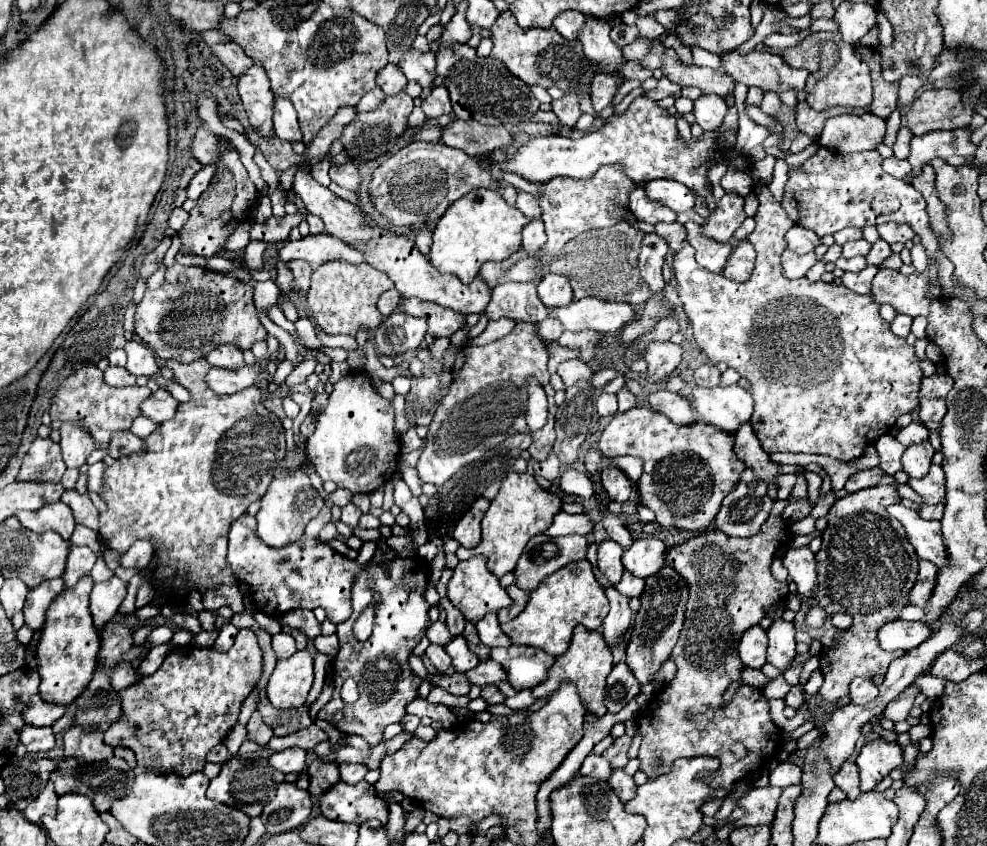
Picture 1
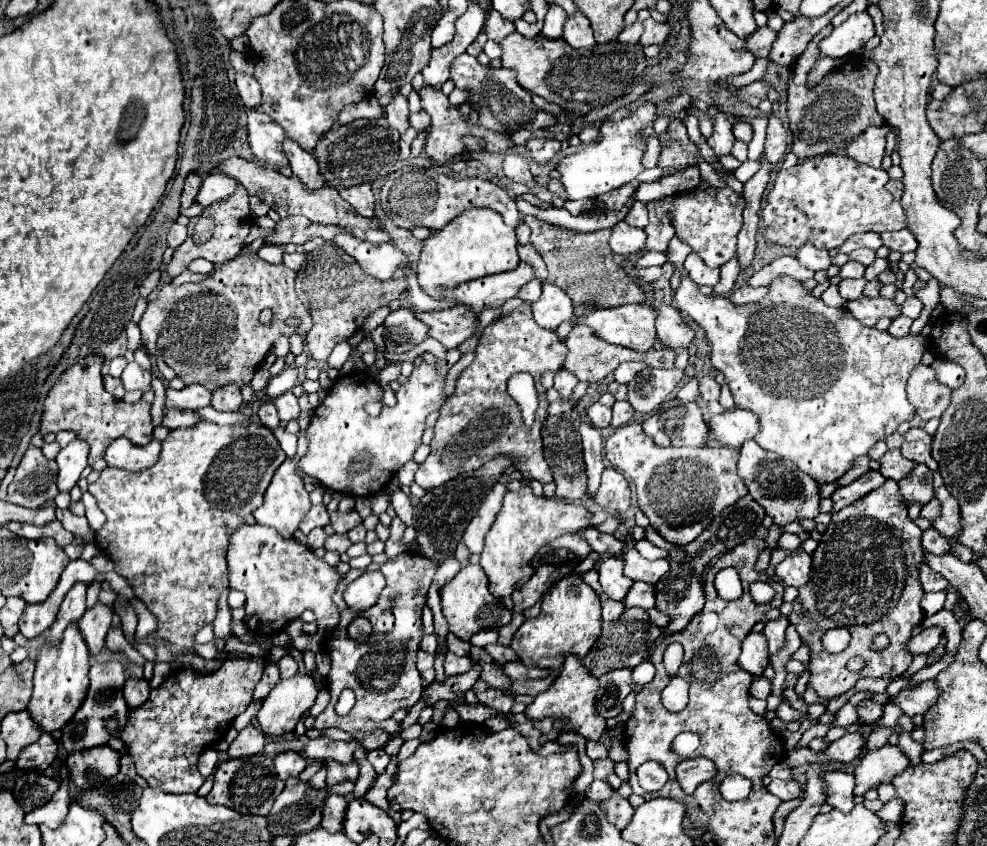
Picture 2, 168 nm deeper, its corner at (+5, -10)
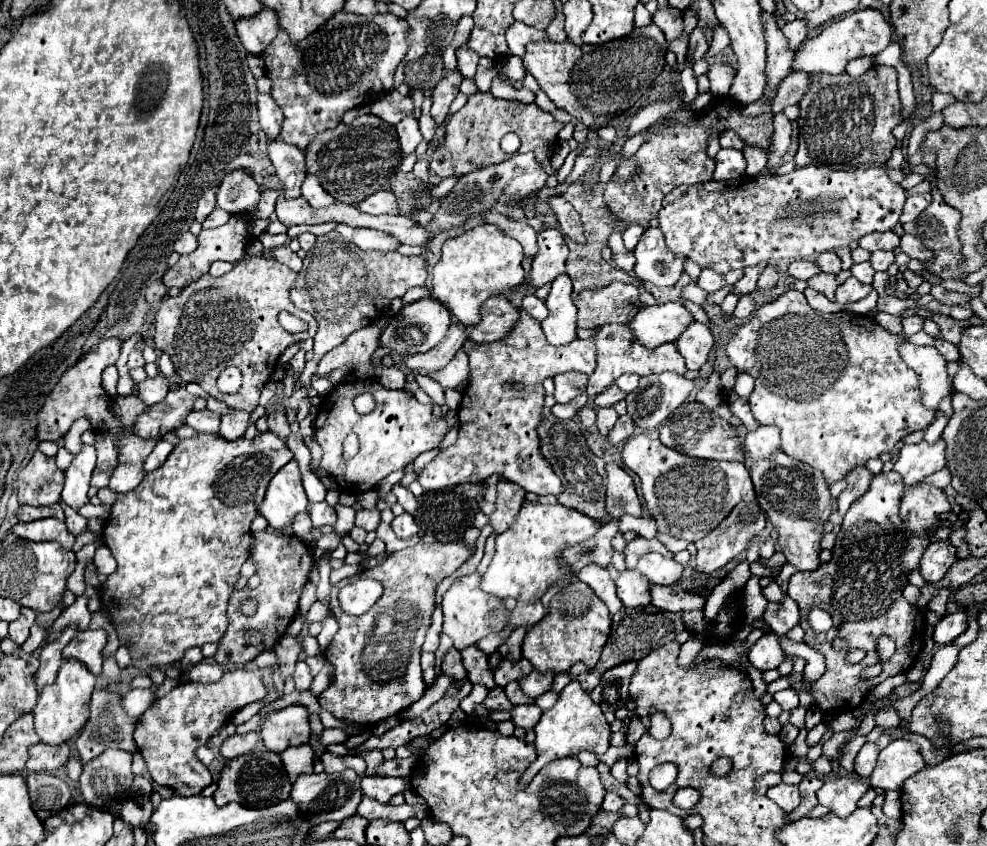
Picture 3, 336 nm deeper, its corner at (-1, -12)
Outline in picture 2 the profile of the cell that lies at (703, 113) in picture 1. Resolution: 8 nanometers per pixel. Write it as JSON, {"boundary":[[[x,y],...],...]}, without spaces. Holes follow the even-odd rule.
{"boundary":[[[720,112],[714,118],[714,134],[708,138],[708,144],[716,152],[716,156],[728,156],[734,146],[734,134],[732,134],[732,116],[726,112]]]}

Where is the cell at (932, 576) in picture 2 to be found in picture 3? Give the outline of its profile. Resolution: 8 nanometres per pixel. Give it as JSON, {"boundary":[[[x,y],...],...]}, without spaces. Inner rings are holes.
{"boundary":[[[932,542],[920,560],[920,572],[926,582],[938,584],[956,562],[956,548],[950,542]]]}

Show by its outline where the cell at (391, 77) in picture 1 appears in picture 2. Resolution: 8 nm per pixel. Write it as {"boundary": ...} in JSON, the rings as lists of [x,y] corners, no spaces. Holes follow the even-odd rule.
{"boundary":[[[396,94],[394,100],[386,106],[386,118],[392,128],[396,128],[400,134],[408,130],[408,100],[402,94]]]}

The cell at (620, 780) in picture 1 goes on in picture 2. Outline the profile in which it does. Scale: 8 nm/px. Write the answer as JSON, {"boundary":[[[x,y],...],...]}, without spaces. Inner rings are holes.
{"boundary":[[[614,792],[614,796],[612,796],[610,800],[600,802],[600,808],[606,812],[608,820],[610,820],[618,830],[624,830],[624,828],[630,824],[632,816],[634,816],[634,808],[630,806],[628,800],[620,798],[618,792]]]}

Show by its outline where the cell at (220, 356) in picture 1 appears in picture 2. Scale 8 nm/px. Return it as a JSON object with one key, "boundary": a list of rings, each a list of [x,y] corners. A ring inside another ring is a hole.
{"boundary":[[[228,384],[220,390],[216,390],[212,394],[212,402],[210,406],[214,410],[224,410],[224,412],[232,412],[232,410],[238,410],[242,406],[242,394],[240,394],[240,388]]]}

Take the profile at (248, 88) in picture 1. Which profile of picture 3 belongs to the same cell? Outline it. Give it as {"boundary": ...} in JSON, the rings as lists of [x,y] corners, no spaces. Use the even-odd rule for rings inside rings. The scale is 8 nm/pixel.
{"boundary":[[[276,138],[268,142],[268,158],[276,168],[280,184],[284,188],[284,198],[300,196],[300,186],[306,174],[304,152],[294,148],[294,144],[286,144]]]}

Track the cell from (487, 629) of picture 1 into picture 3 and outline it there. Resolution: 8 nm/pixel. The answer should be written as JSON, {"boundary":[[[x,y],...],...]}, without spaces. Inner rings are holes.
{"boundary":[[[526,658],[518,660],[518,662],[502,660],[500,666],[498,666],[496,672],[494,672],[494,682],[496,682],[496,686],[506,686],[510,680],[520,680],[520,678],[526,676],[530,670],[532,670],[532,664],[530,664]]]}

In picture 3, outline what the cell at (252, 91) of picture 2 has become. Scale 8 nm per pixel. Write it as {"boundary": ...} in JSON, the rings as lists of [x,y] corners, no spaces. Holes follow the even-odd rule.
{"boundary":[[[258,94],[258,118],[260,126],[266,132],[266,136],[272,140],[280,134],[282,124],[282,110],[276,106],[274,98],[270,94]]]}

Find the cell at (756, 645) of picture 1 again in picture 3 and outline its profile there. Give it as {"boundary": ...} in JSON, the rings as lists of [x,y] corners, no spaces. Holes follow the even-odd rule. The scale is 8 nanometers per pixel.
{"boundary":[[[772,632],[764,634],[760,640],[756,640],[756,644],[752,646],[752,650],[748,652],[748,660],[754,668],[758,670],[772,670],[778,668],[778,664],[784,660],[784,652],[780,648],[778,636],[774,636]]]}

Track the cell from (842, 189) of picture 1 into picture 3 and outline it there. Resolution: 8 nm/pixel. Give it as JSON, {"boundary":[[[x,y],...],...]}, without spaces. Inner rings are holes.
{"boundary":[[[860,164],[854,170],[834,170],[830,166],[802,166],[786,176],[742,176],[726,182],[700,182],[678,186],[668,192],[658,212],[660,230],[664,232],[666,246],[692,258],[702,268],[712,268],[718,274],[726,274],[736,268],[754,266],[762,260],[812,260],[814,254],[850,246],[864,234],[888,232],[900,222],[906,194],[900,184],[892,182],[878,164]]]}

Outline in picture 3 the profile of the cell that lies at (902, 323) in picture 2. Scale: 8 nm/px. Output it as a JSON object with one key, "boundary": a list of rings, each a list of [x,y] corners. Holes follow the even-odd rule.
{"boundary":[[[918,314],[904,318],[904,320],[902,320],[902,326],[904,326],[904,336],[912,336],[912,334],[920,332],[920,330],[922,330],[922,322],[924,322],[924,318],[922,318],[922,316],[918,316]]]}

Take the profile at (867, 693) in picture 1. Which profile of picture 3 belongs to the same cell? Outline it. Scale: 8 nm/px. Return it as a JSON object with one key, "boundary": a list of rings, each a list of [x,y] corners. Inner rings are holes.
{"boundary":[[[882,708],[876,712],[876,726],[880,728],[892,728],[892,726],[898,726],[900,724],[900,716],[894,708]]]}

